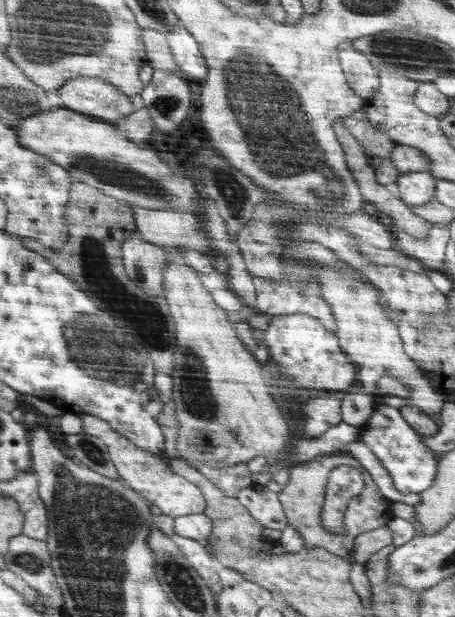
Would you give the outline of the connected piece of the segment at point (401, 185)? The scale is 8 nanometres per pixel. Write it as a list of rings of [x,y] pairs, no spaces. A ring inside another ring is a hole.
[[[428,171],[401,173],[394,183],[394,191],[406,204],[419,207],[434,199],[435,180]]]

